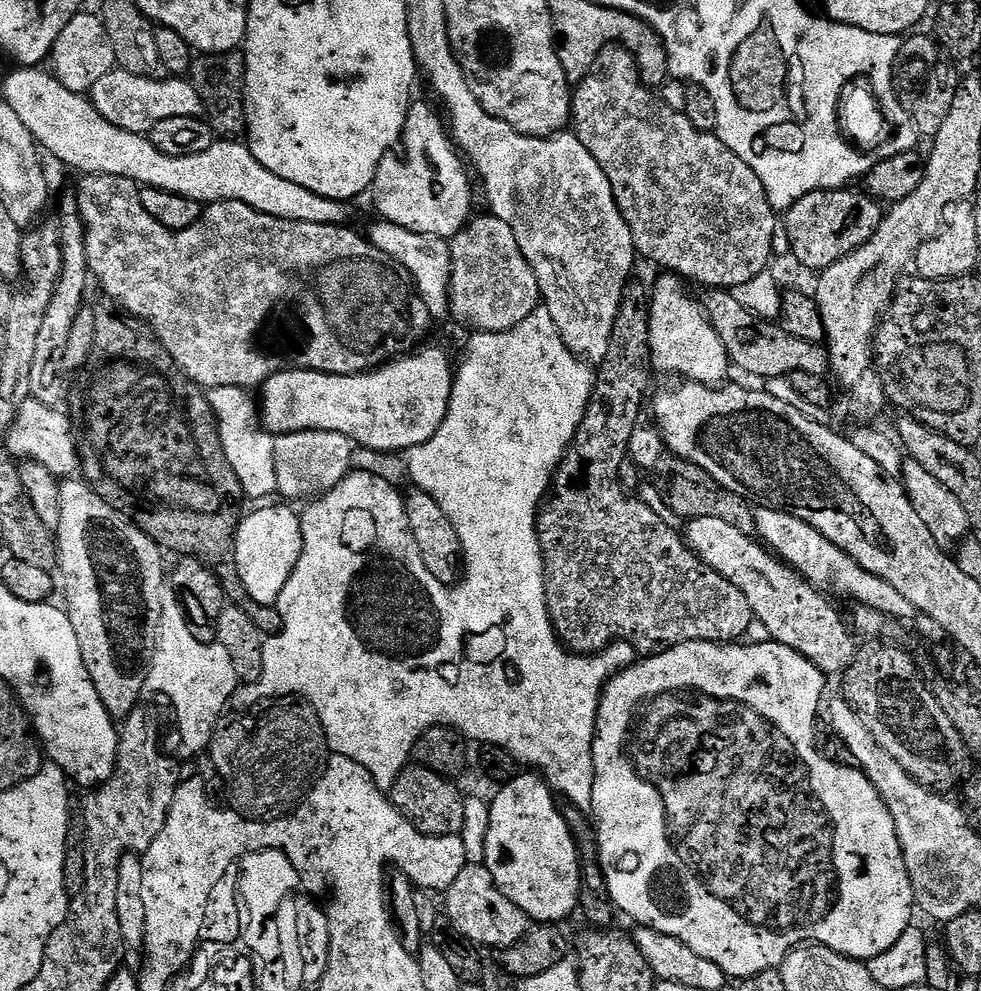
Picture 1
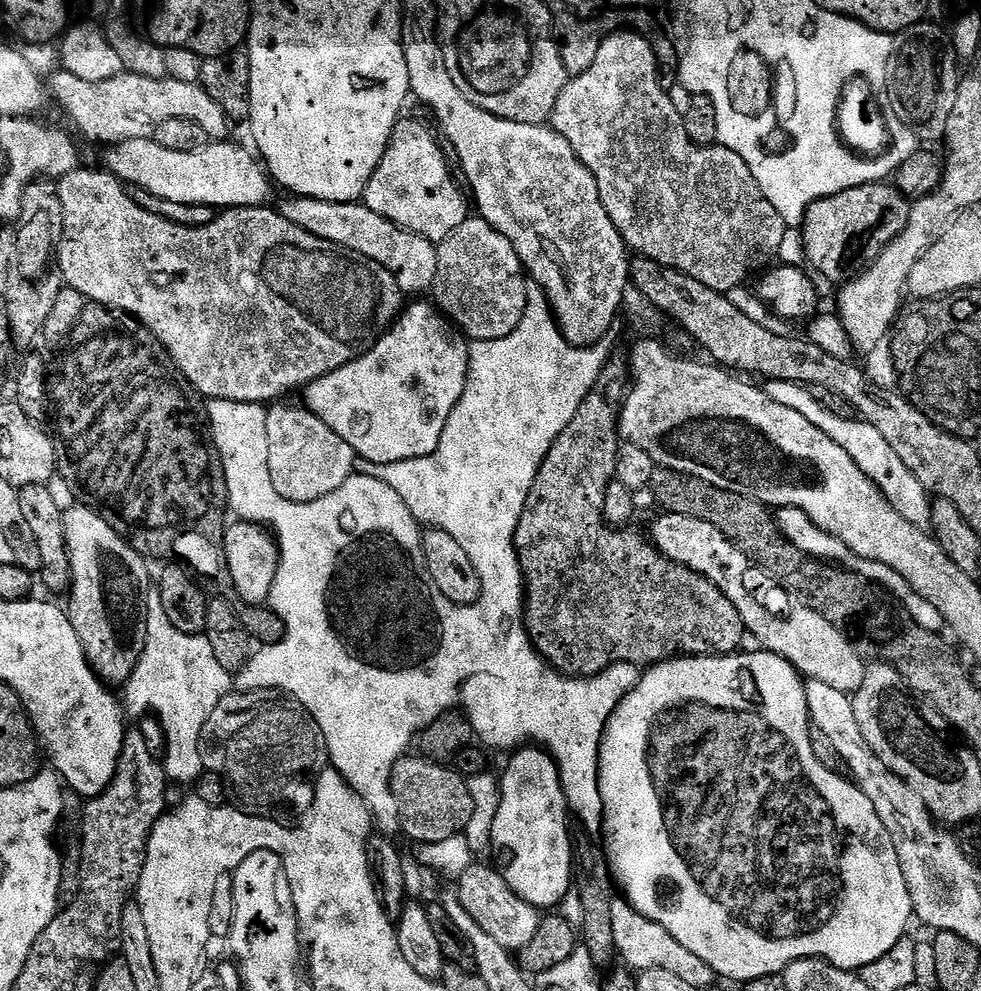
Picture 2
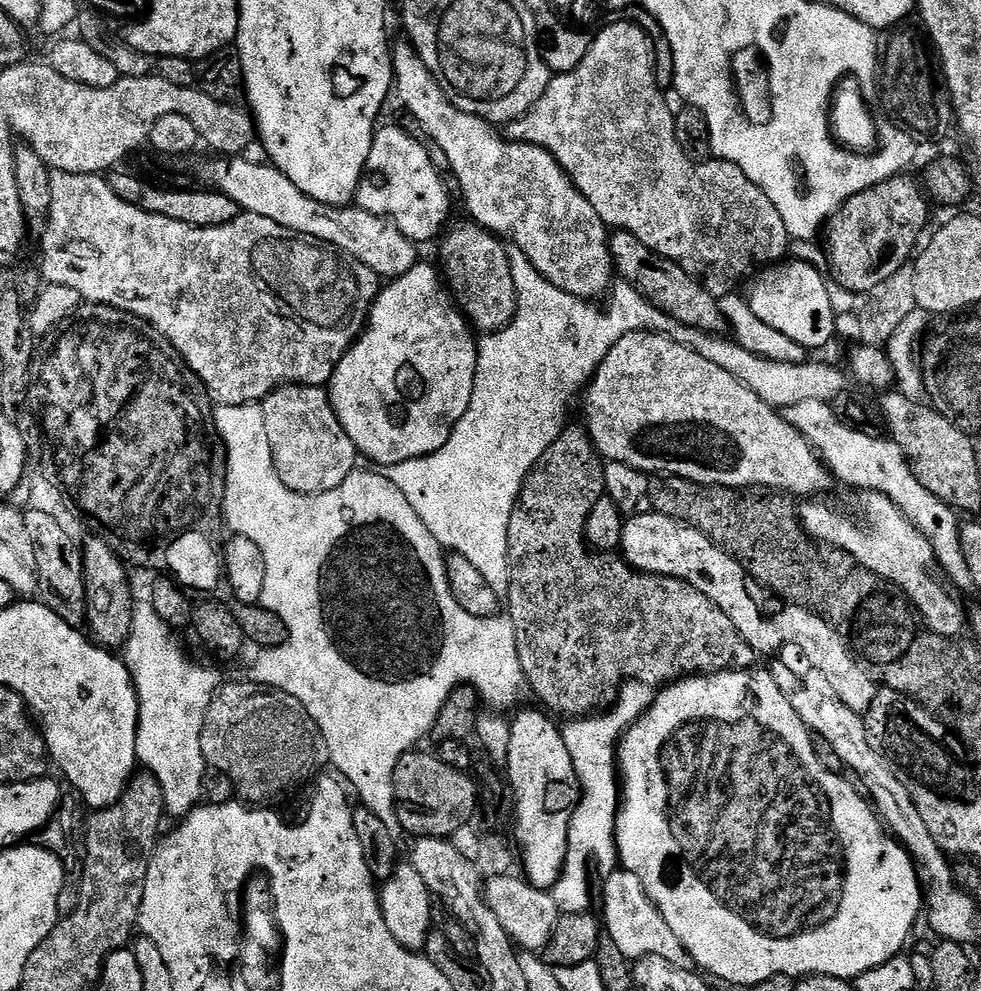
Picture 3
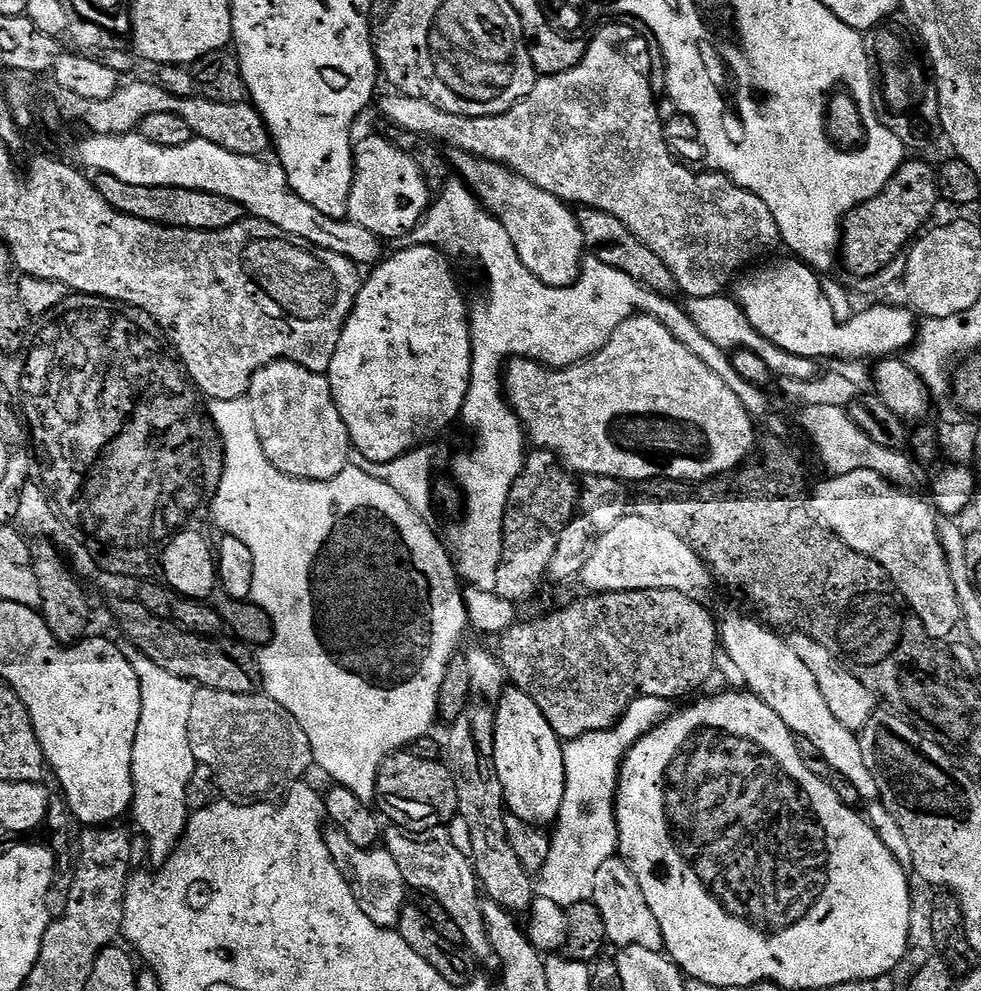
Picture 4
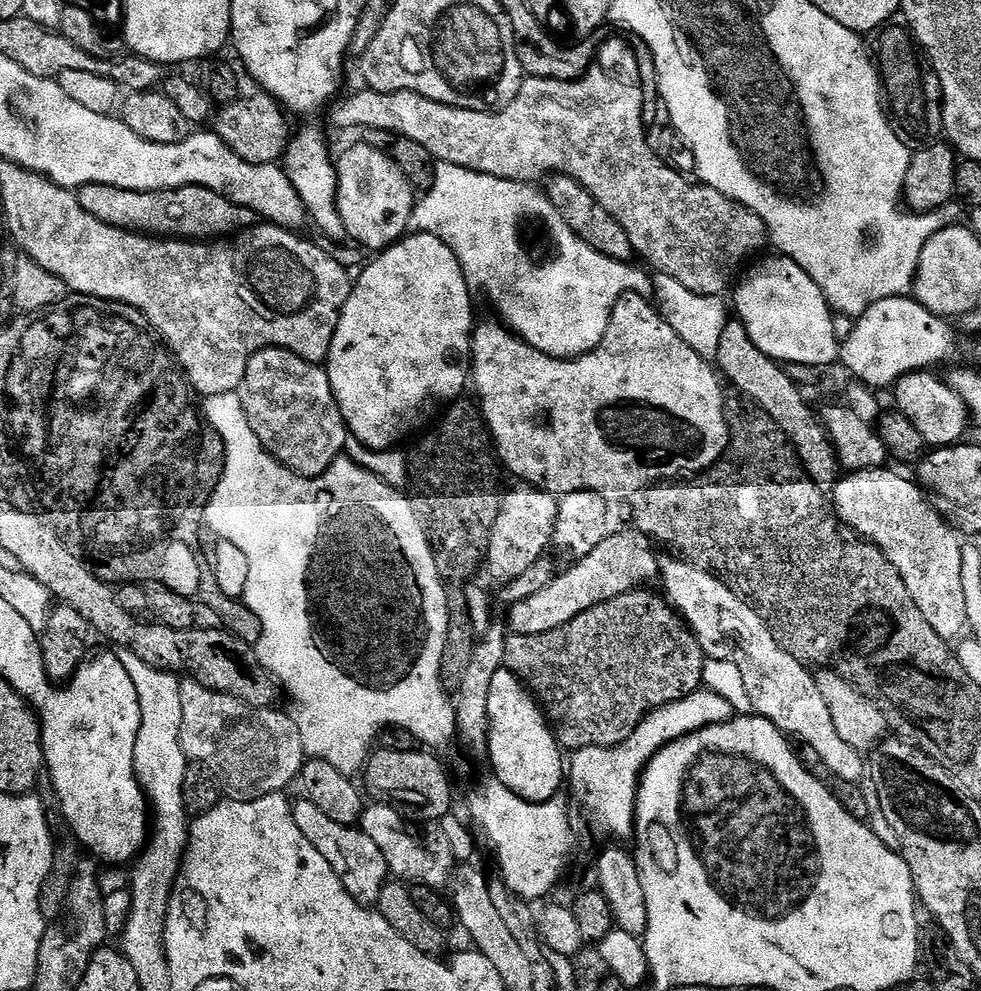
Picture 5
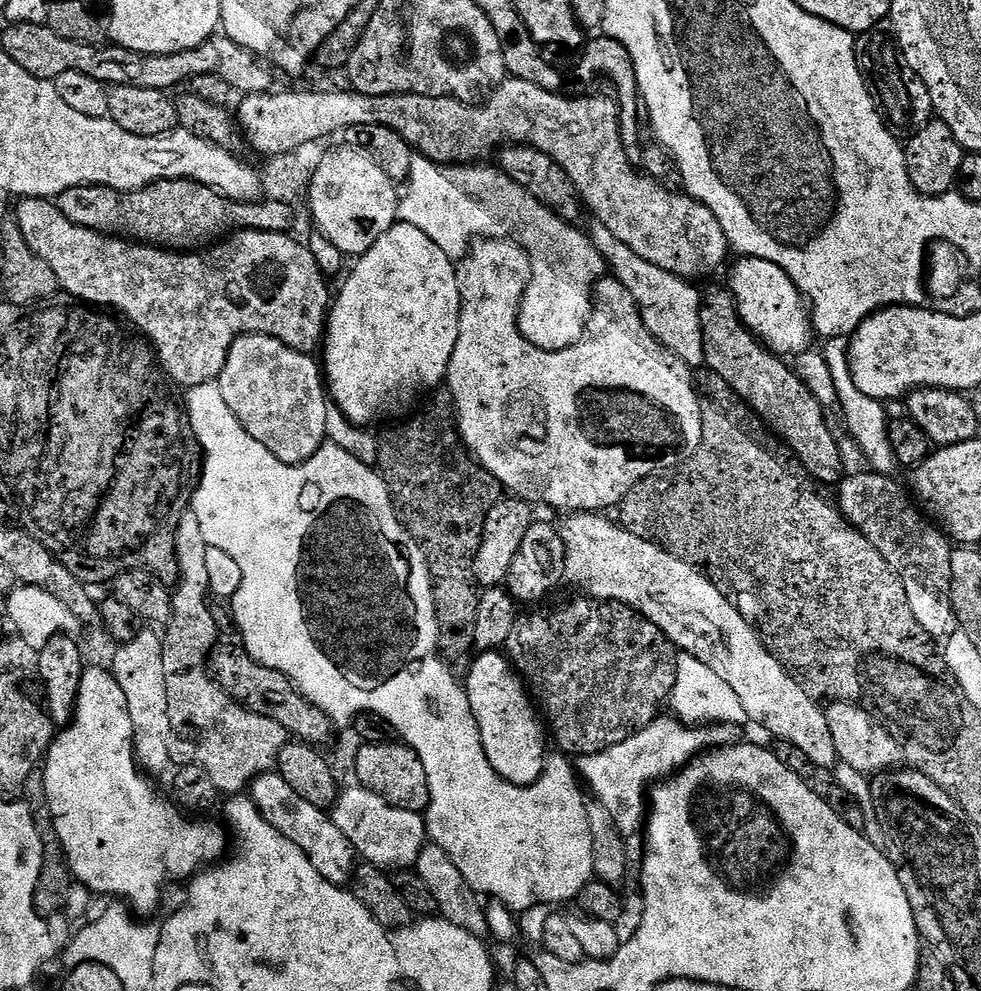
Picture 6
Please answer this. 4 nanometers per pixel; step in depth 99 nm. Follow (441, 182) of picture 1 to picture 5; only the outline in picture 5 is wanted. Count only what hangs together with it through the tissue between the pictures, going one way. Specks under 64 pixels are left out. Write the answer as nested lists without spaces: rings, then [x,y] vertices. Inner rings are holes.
[[[363,142],[352,144],[335,161],[338,188],[338,214],[345,233],[349,232],[364,248],[383,250],[395,244],[409,231],[408,223],[412,209],[416,207],[417,197],[411,182],[404,177],[399,166],[386,152]]]

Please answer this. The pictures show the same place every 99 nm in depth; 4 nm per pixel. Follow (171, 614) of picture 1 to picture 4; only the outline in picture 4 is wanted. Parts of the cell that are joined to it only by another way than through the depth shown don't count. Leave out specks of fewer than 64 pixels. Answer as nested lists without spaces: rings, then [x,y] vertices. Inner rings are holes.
[[[125,643],[123,649],[124,657],[130,662],[130,666],[134,666],[134,674],[138,674],[138,686],[142,694],[142,710],[132,755],[133,801],[130,812],[133,817],[136,815],[136,824],[140,827],[141,834],[148,839],[148,856],[153,860],[153,865],[162,866],[180,845],[180,839],[184,837],[188,825],[188,787],[192,784],[192,775],[198,771],[196,759],[190,750],[190,710],[194,710],[198,688],[188,680],[166,674],[162,666],[154,666],[154,662],[150,662],[146,654],[139,652],[135,644]]]

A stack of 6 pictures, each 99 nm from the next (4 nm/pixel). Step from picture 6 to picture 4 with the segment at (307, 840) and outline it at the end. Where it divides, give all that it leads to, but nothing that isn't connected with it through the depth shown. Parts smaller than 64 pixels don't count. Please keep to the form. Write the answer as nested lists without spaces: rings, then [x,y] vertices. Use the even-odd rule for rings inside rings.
[[[337,828],[325,831],[327,849],[338,866],[340,873],[346,878],[355,896],[355,901],[361,907],[362,912],[375,925],[383,928],[395,929],[401,918],[401,911],[407,905],[406,894],[408,894],[407,880],[404,869],[394,861],[394,856],[386,848],[366,849],[354,845],[354,842],[346,834]]]

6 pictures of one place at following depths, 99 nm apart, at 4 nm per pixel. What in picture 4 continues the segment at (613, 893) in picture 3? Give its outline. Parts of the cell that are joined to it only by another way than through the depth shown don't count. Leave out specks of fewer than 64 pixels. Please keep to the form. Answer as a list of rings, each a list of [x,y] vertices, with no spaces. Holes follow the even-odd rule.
[[[622,858],[610,859],[598,870],[598,878],[594,878],[594,894],[591,901],[598,906],[602,922],[606,922],[609,945],[616,944],[617,949],[646,946],[646,950],[655,952],[664,948],[662,926],[658,926],[658,918],[654,918],[654,910],[650,910],[646,894],[642,894],[642,886],[638,886],[638,878],[634,878]]]

